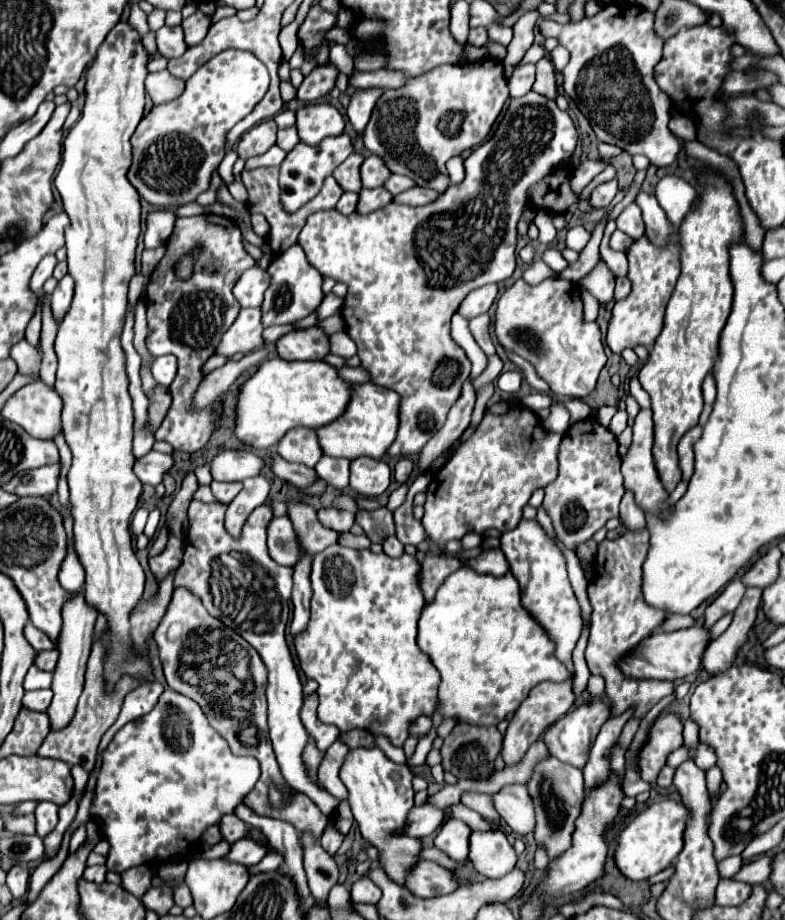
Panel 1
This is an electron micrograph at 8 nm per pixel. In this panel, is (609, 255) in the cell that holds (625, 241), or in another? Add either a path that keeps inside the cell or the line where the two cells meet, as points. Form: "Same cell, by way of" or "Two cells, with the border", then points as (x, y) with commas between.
Two cells, with the border (618, 229), (616, 229), (616, 231), (612, 233), (610, 239), (610, 247), (612, 247), (612, 249), (615, 249), (616, 251), (625, 252)

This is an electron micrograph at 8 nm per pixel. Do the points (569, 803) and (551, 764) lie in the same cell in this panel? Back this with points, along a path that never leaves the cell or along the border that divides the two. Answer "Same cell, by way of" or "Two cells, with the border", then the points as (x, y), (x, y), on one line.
Same cell, by way of (557, 784)

